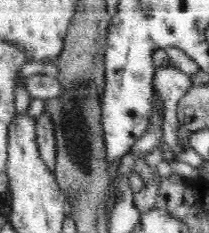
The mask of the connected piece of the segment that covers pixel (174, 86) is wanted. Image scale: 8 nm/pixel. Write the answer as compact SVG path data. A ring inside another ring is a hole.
M157 68L153 69L154 90L159 94L163 102L162 111L164 113L164 144L174 152L175 155L183 152L178 136L178 102L187 94L192 87L191 77L187 76L177 68Z

